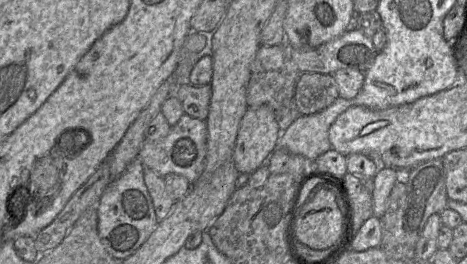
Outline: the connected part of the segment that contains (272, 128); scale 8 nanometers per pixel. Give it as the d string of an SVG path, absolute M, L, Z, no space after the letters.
M268 106L248 108L243 116L232 154L240 174L252 174L276 149L281 129L275 112Z

